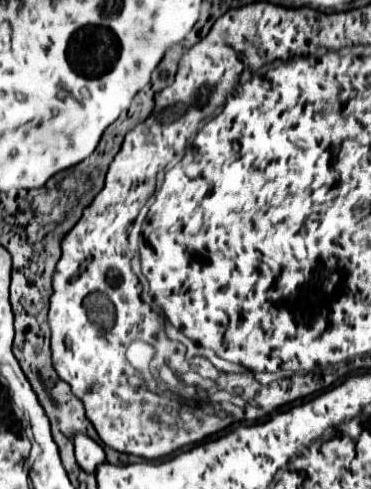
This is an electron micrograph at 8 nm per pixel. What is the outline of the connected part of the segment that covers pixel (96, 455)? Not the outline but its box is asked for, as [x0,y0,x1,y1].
[74,434,104,472]

